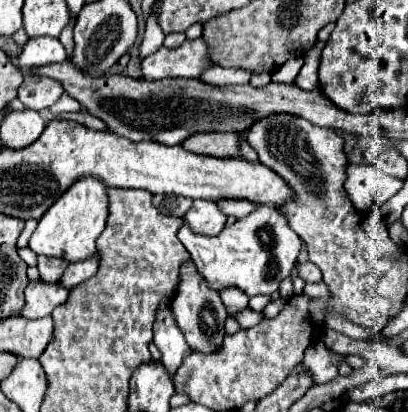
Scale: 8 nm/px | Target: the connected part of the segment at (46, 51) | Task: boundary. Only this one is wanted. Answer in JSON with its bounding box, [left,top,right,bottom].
[18,36,66,68]

